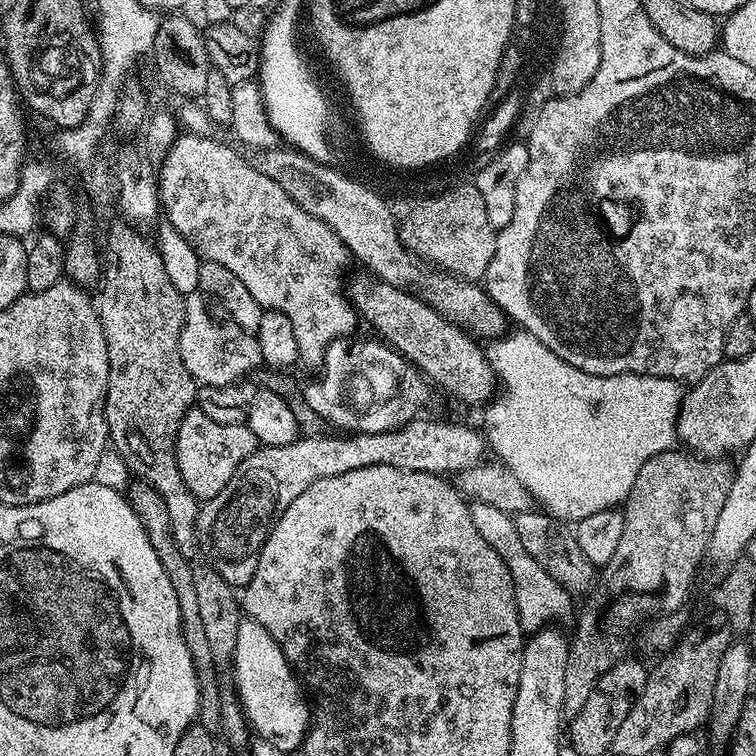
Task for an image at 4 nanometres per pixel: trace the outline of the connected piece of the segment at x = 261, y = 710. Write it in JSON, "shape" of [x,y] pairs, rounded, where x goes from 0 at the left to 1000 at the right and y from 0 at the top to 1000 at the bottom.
{"shape":[[[327,817],[319,819],[315,854],[310,854],[304,889],[312,893],[310,914],[323,937],[329,964],[343,978],[357,981],[357,987],[390,996],[390,989],[393,993],[401,985],[407,960],[413,956],[413,938],[398,901],[386,886],[386,878],[378,865],[373,865],[368,849],[352,828]]]}

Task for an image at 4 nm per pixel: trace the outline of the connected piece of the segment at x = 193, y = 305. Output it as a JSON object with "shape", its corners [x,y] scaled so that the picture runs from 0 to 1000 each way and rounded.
{"shape":[[[263,385],[245,390],[243,430],[238,443],[238,467],[246,489],[261,509],[299,511],[321,504],[333,488],[345,485],[344,464],[337,443],[306,426],[290,429],[275,414],[276,398]]]}

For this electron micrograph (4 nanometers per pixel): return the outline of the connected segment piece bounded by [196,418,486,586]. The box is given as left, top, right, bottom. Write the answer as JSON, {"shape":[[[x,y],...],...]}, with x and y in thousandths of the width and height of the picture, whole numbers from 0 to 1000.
{"shape":[[[552,553],[530,566],[511,569],[509,571],[468,571],[464,574],[430,574],[427,577],[402,577],[398,581],[384,585],[378,590],[362,590],[361,593],[340,591],[331,606],[325,606],[310,622],[304,638],[294,643],[283,659],[269,663],[265,679],[259,687],[259,718],[269,739],[288,757],[299,770],[308,775],[321,775],[336,765],[336,754],[341,749],[344,729],[353,712],[356,701],[372,677],[405,648],[421,632],[437,632],[442,627],[458,627],[458,622],[474,622],[479,616],[495,616],[509,614],[511,616],[526,616],[526,622],[553,622],[567,624],[575,630],[602,627],[616,622],[622,616],[636,612],[642,607],[643,582],[634,570],[618,566],[614,561],[591,561],[587,556],[561,556]]]}

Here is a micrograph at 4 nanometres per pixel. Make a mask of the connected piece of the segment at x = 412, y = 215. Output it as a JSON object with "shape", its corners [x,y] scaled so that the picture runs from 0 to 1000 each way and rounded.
{"shape":[[[607,249],[594,258],[575,262],[570,269],[560,270],[560,274],[546,276],[541,274],[536,291],[528,292],[529,319],[536,329],[546,339],[578,356],[597,360],[601,365],[620,373],[639,372],[643,357],[648,352],[648,341],[653,341],[653,325],[656,324],[657,302],[648,299],[648,287],[643,283],[643,272],[638,269],[638,257],[624,249]]]}

